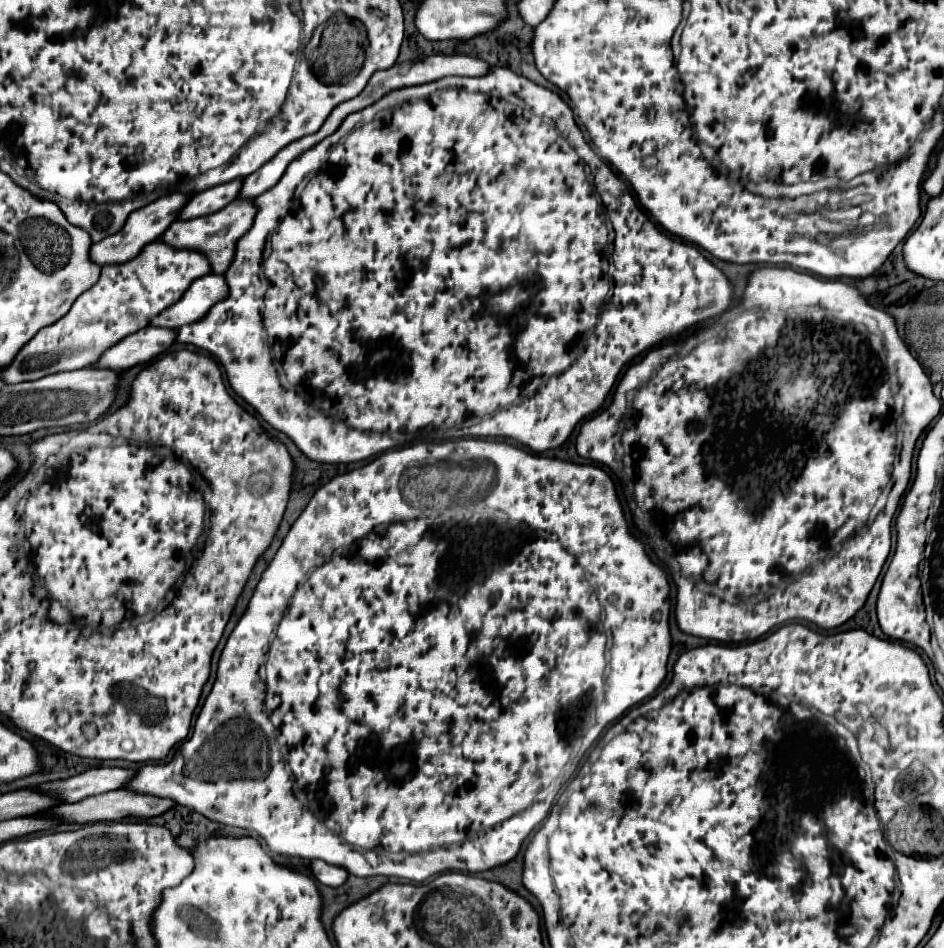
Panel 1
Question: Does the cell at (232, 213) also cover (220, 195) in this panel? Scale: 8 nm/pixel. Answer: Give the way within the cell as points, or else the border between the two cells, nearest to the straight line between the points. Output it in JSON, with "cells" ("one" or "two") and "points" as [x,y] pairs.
{"cells":"two","points":[[179,219],[190,220],[199,216],[208,216],[213,212],[218,212],[221,208],[225,208],[227,204],[238,199],[238,197]]}

